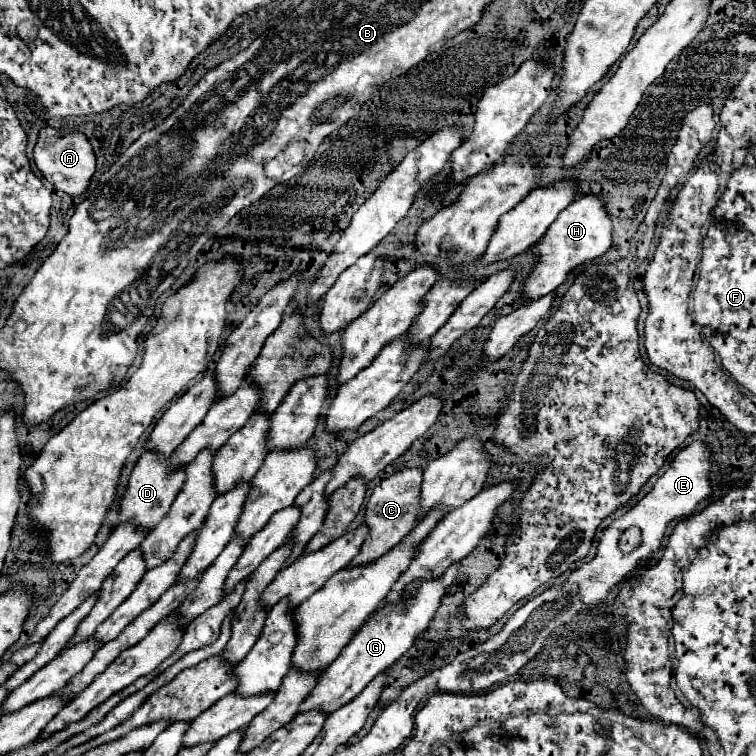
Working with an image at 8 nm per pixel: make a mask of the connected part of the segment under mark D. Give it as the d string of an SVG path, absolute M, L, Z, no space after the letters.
M145 452L139 462L135 464L125 494L119 500L119 520L117 524L135 524L139 530L151 530L167 512L171 502L175 500L177 492L181 490L183 482L185 482L185 470L177 470L177 472L167 472L169 468L169 458L161 458L153 452Z

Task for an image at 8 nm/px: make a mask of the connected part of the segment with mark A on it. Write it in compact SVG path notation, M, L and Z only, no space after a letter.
M45 128L39 134L37 146L35 146L35 164L45 180L49 180L57 190L79 196L87 190L93 174L95 174L95 154L89 144L89 140L79 132L57 132L53 128Z

